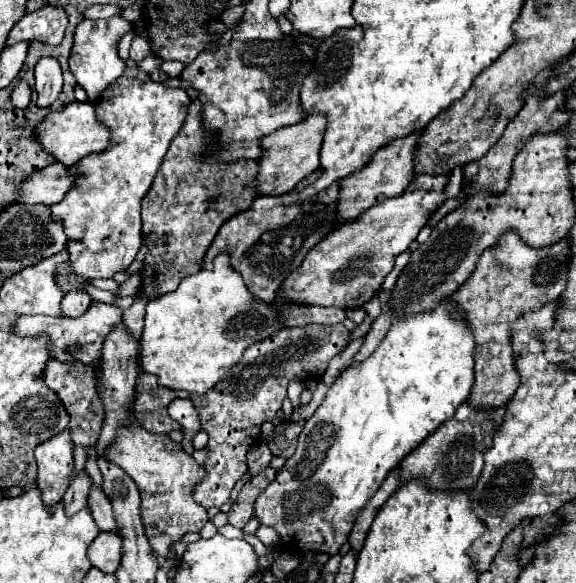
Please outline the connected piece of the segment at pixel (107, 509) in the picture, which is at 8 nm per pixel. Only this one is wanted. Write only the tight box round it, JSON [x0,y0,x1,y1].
[88,486,120,534]

